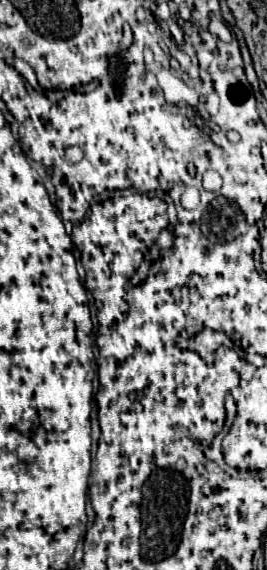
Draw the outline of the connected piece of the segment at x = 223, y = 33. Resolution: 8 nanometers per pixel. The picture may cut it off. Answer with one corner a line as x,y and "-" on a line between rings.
212,16
208,27
209,31
216,34
220,40
231,42
234,38
232,31
230,32
228,25
219,16

